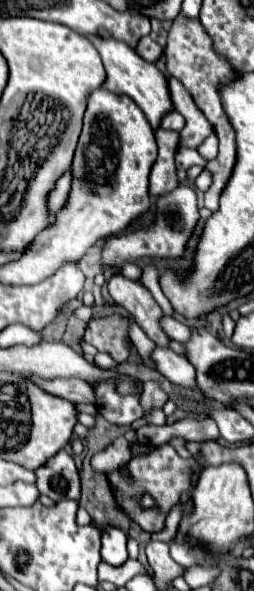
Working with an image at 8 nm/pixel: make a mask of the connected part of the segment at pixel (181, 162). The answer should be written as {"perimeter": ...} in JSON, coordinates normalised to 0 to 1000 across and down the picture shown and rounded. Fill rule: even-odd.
{"perimeter":[[[713,249],[697,254],[689,277],[697,288],[740,288],[760,279],[807,283],[815,279],[815,269],[791,266],[768,252]]]}

